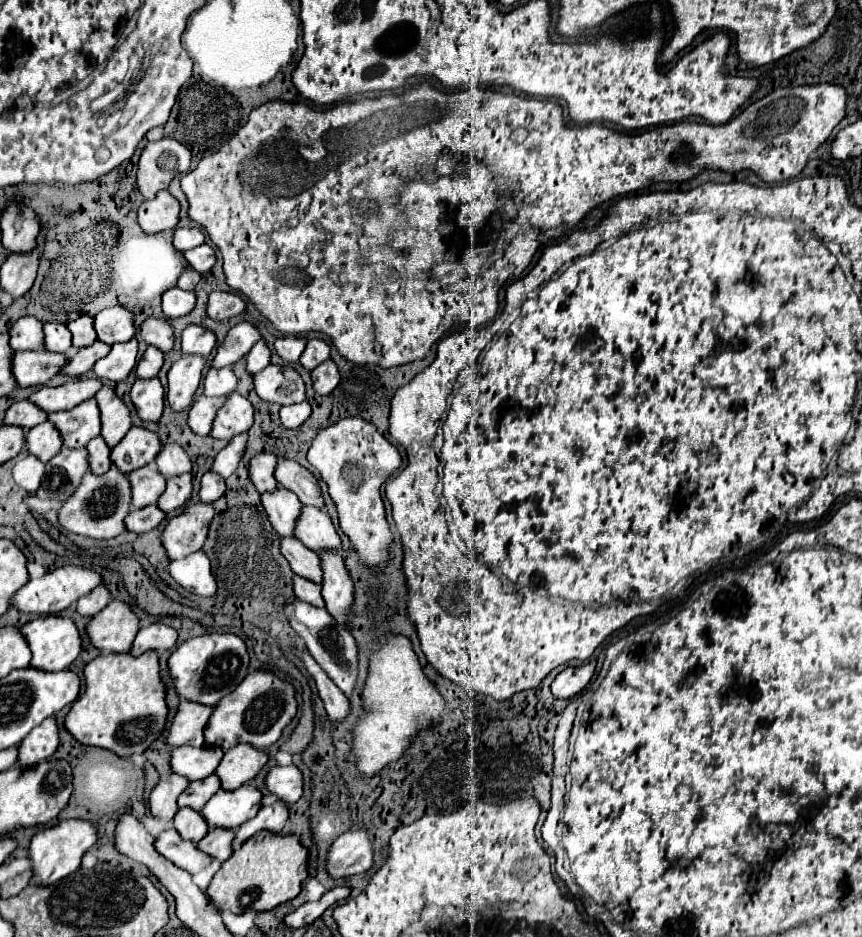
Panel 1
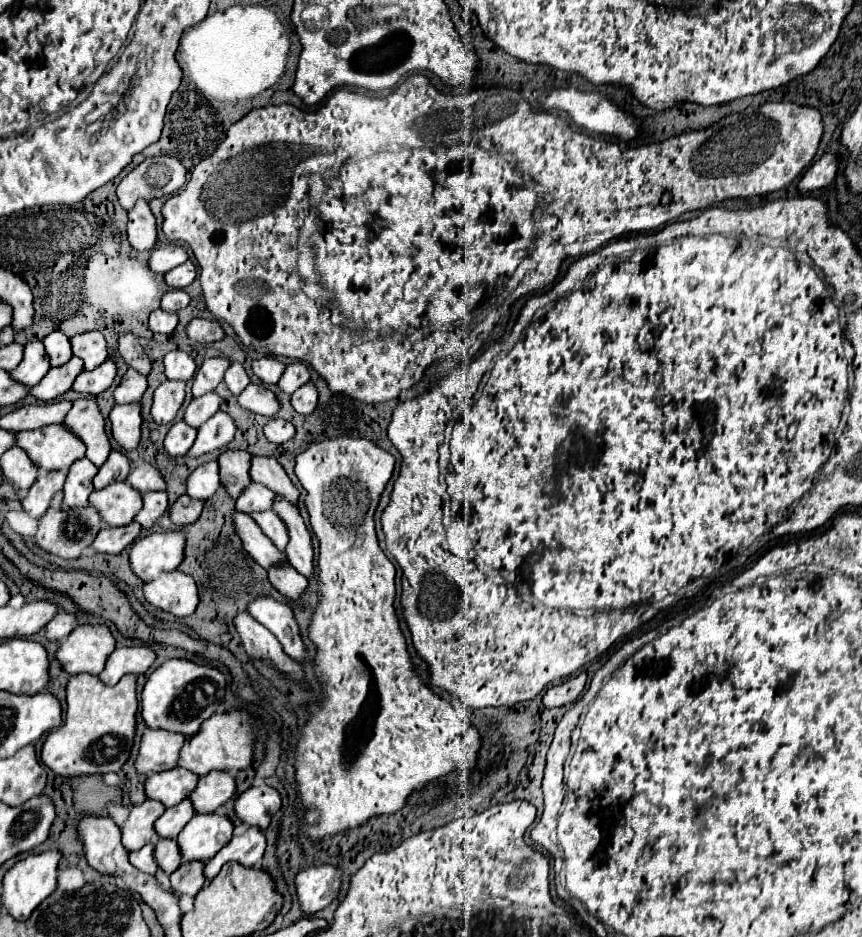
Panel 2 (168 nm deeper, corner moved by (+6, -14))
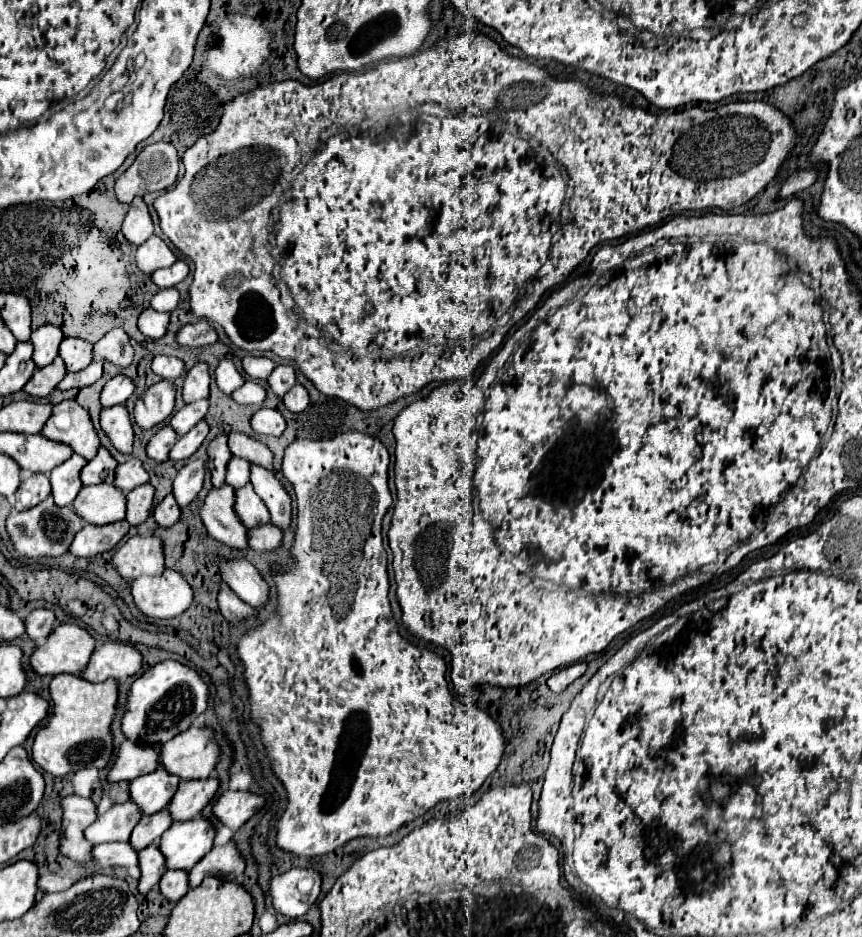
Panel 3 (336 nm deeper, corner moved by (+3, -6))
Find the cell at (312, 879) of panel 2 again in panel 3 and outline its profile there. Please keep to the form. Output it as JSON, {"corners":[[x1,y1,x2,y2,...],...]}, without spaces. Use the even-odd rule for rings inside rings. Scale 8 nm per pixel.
{"corners":[[292,868,286,874,274,876,268,890,272,908,290,920,302,918,306,910,316,902,318,894,320,876,310,868]]}

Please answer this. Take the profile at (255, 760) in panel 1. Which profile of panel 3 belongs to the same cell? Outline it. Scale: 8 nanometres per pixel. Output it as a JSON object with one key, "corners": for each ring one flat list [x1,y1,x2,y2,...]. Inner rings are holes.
{"corners":[[214,778,180,782,174,798,168,804,170,818,174,822,184,822,198,816,198,812,216,796,216,792,218,792,218,780]]}

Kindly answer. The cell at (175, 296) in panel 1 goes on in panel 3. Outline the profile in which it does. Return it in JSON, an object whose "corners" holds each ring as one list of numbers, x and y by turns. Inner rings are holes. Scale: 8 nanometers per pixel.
{"corners":[[146,308,138,316,138,330,150,340,158,340,166,334,168,320,170,320,170,314,162,314,162,312,156,312,154,308]]}

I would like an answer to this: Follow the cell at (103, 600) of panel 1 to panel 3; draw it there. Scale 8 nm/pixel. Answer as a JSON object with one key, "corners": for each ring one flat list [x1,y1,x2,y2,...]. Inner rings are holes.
{"corners":[[32,610,26,618,26,634,34,644,44,644,44,640,48,638,50,630,54,628,54,612,50,610]]}

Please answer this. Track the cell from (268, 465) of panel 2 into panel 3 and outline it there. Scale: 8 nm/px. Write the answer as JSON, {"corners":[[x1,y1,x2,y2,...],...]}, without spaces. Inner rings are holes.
{"corners":[[230,432,228,434,228,446,230,446,230,452,238,458,244,458,252,464,260,464,268,470,272,470,272,452,268,450,266,444,246,436,246,434,240,434,240,432]]}

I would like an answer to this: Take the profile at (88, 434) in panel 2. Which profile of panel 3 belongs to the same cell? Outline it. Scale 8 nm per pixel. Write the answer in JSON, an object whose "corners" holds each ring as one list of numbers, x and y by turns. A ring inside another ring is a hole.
{"corners":[[62,400,56,404,40,434,48,440,70,446,86,460,92,460,100,448,98,434,90,422,90,414,80,404,76,404,76,400]]}

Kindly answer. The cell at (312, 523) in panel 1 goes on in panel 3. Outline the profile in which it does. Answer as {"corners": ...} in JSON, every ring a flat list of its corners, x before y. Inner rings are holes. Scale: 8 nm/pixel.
{"corners":[[250,484,234,490,234,512,238,512,238,520,246,524,246,528,256,528,270,522,270,514,262,504,260,496,250,488]]}

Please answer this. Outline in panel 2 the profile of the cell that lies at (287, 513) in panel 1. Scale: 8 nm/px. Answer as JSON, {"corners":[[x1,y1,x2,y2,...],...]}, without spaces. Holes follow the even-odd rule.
{"corners":[[255,482,249,484,245,492,237,498,237,510,247,512,247,514,271,510,271,504,275,504,275,492]]}

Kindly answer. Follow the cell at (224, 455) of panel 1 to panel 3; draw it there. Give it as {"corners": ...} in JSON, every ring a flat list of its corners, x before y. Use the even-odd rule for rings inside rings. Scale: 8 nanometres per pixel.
{"corners":[[190,460,174,478,172,494,180,508,190,504,196,498,196,494,200,492,202,482,204,482,204,466,206,462,202,460]]}

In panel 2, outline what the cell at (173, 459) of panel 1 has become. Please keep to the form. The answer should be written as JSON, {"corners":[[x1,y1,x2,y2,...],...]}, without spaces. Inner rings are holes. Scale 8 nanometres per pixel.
{"corners":[[147,462,135,464,127,482,143,494,151,492,151,490,167,490,167,482,161,476,161,472,153,464,147,464]]}

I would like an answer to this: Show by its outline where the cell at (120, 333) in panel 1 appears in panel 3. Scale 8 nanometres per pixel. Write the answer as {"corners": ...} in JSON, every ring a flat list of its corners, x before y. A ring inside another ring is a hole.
{"corners":[[64,338,58,356,66,364,66,372,78,372,92,362,92,344,80,338]]}

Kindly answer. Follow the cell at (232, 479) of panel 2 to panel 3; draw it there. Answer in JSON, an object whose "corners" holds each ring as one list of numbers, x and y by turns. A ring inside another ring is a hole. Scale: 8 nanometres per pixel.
{"corners":[[226,434,216,436,208,444,208,470,212,476,212,484,220,488,224,484,224,474,226,474,226,464,230,460,230,450,228,450,228,438]]}

